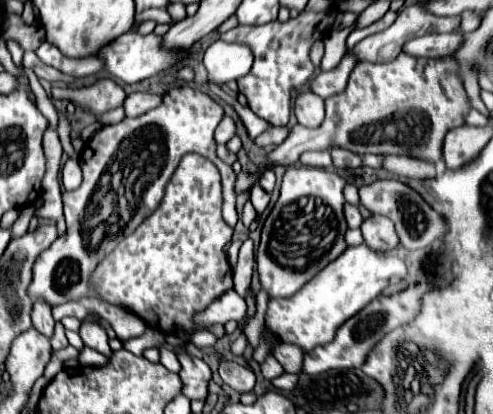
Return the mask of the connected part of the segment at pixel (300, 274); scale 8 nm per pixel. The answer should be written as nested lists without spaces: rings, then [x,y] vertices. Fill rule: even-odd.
[[[313,166],[289,168],[285,172],[281,196],[265,220],[255,256],[261,288],[269,298],[293,296],[347,248],[347,222],[343,214],[345,184],[339,174]]]

